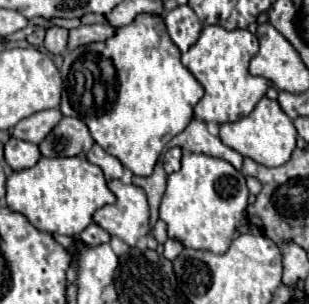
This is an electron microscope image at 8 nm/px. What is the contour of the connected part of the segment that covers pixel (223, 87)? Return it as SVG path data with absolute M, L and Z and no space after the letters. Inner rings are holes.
M207 26L201 38L181 56L183 66L205 88L205 96L195 106L195 116L203 122L235 122L241 116L249 116L255 104L265 96L269 82L249 74L249 60L257 54L259 42L249 30L225 30L223 26Z

